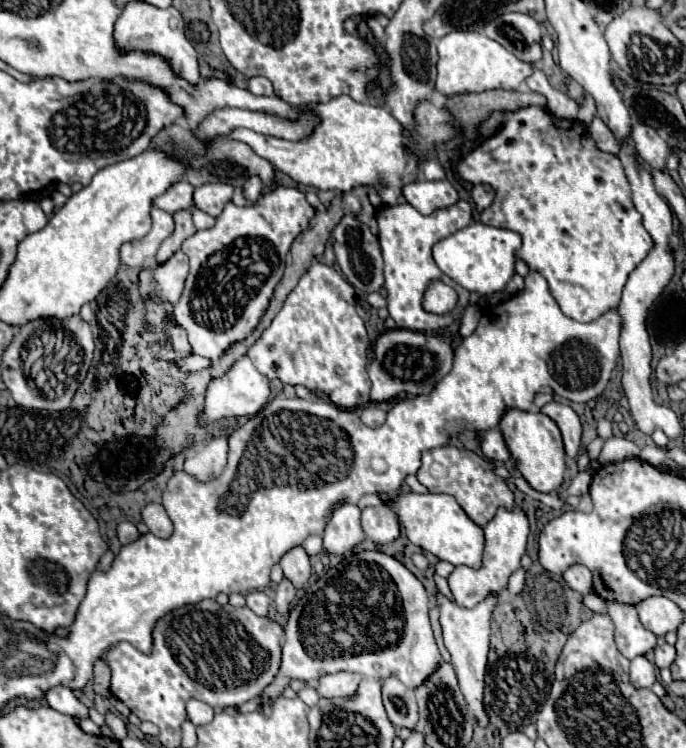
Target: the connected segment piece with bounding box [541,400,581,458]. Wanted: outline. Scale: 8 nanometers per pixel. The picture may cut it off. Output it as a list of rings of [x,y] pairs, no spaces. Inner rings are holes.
[[[553,400],[553,402],[545,404],[541,408],[541,412],[557,422],[557,426],[563,434],[565,452],[569,458],[575,458],[579,454],[579,446],[581,446],[581,422],[579,422],[579,416],[575,414],[575,410],[567,404]]]

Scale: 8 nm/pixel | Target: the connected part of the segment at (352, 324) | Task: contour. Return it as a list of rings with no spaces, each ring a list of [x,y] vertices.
[[[313,262],[287,296],[271,326],[249,348],[247,356],[269,380],[277,378],[291,386],[301,384],[329,396],[337,406],[355,408],[369,402],[371,380],[365,370],[367,346],[369,338],[355,310],[353,286],[335,268]]]

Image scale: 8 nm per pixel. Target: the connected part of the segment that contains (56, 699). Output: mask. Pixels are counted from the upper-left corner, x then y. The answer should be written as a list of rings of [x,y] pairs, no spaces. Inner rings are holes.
[[[53,686],[51,690],[47,690],[45,700],[57,712],[63,712],[63,714],[69,714],[69,716],[75,716],[75,718],[87,718],[87,706],[81,704],[75,698],[75,694],[73,694],[71,688]]]

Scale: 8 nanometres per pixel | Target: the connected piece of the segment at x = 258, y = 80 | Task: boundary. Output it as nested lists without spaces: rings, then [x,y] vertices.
[[[253,76],[253,78],[249,80],[249,90],[251,90],[253,94],[257,94],[257,96],[273,96],[273,86],[271,86],[271,82],[269,82],[267,78],[263,78],[263,76]]]

